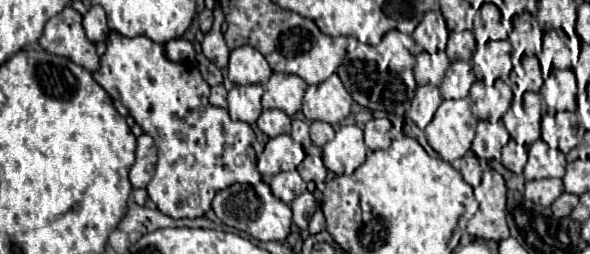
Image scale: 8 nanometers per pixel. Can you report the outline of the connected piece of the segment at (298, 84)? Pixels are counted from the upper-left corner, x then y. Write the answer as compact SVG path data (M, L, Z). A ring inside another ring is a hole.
M274 72L264 88L262 106L264 108L278 108L292 118L300 112L306 86L308 84L300 76Z

